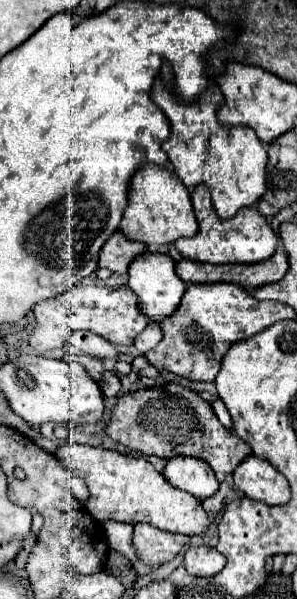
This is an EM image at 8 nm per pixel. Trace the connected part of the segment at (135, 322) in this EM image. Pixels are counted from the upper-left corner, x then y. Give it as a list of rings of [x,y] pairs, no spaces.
[[[77,283],[75,287],[71,287],[71,291],[55,297],[55,299],[47,299],[45,303],[37,303],[33,307],[33,313],[37,319],[37,327],[35,327],[29,343],[39,353],[47,353],[51,349],[63,347],[69,339],[69,335],[77,329],[93,331],[117,347],[129,347],[129,345],[133,345],[135,335],[139,335],[149,321],[141,313],[137,295],[131,291],[131,287],[127,283],[123,283],[115,291],[107,289],[107,287],[99,287],[99,285]]]

